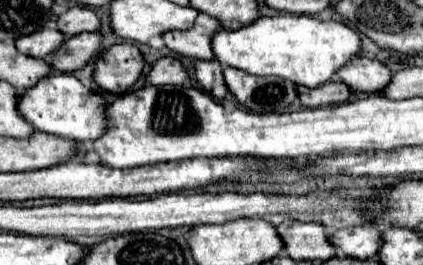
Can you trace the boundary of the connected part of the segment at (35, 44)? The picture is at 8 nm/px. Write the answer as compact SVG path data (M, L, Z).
M42 28L34 34L26 34L22 38L16 38L16 50L26 56L46 58L52 50L56 50L64 42L64 34L58 30Z

